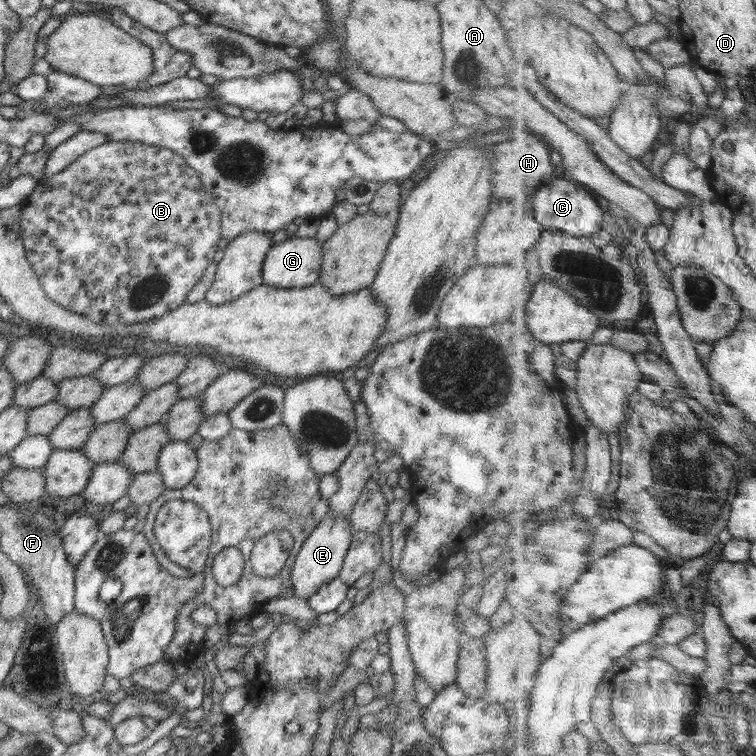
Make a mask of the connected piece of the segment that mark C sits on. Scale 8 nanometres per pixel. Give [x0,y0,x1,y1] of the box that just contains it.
[533,177,606,236]

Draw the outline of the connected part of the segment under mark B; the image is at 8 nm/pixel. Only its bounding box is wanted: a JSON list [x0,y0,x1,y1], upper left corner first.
[22,140,222,324]

